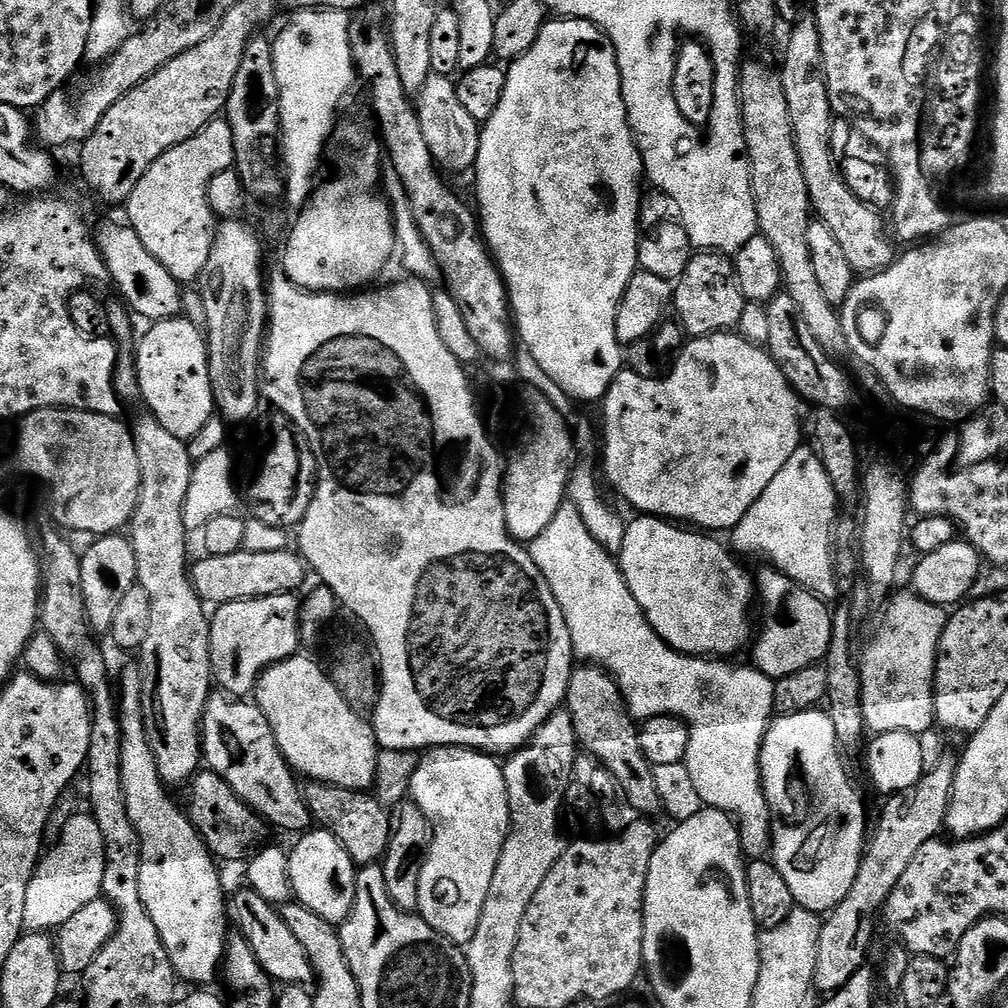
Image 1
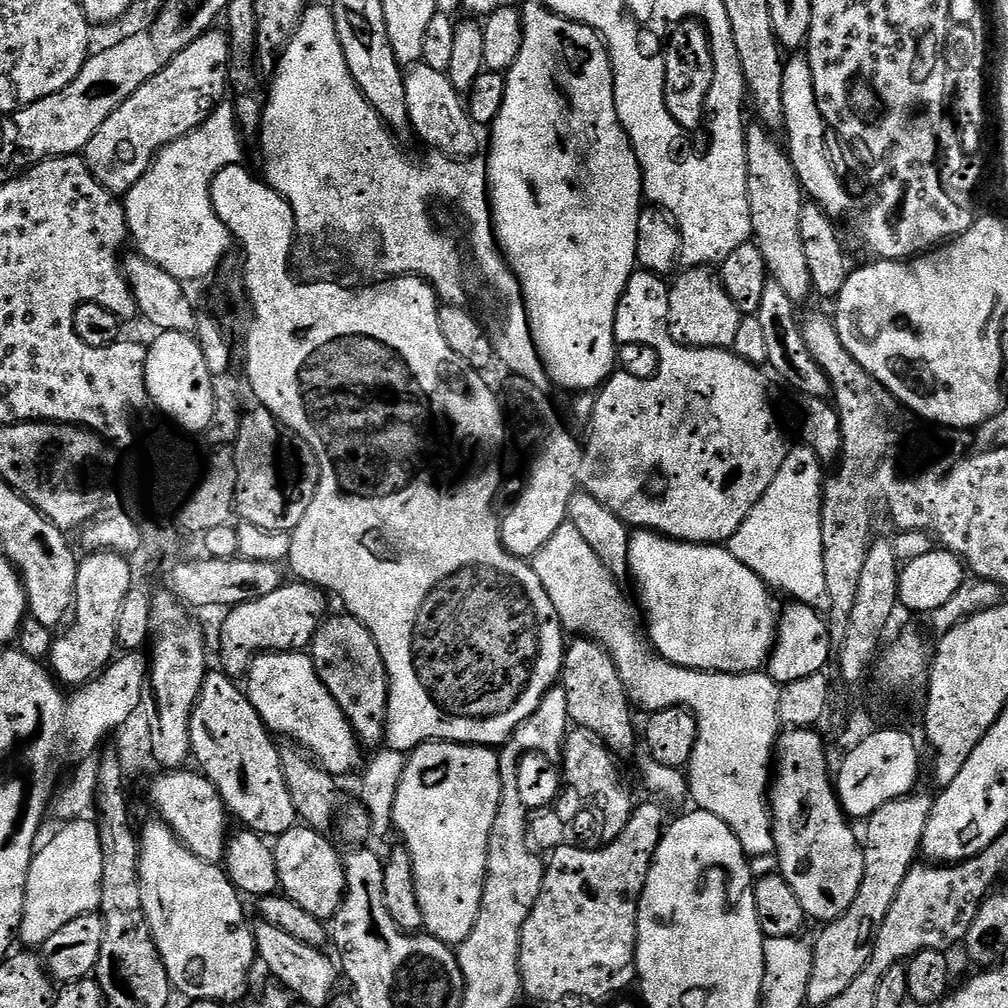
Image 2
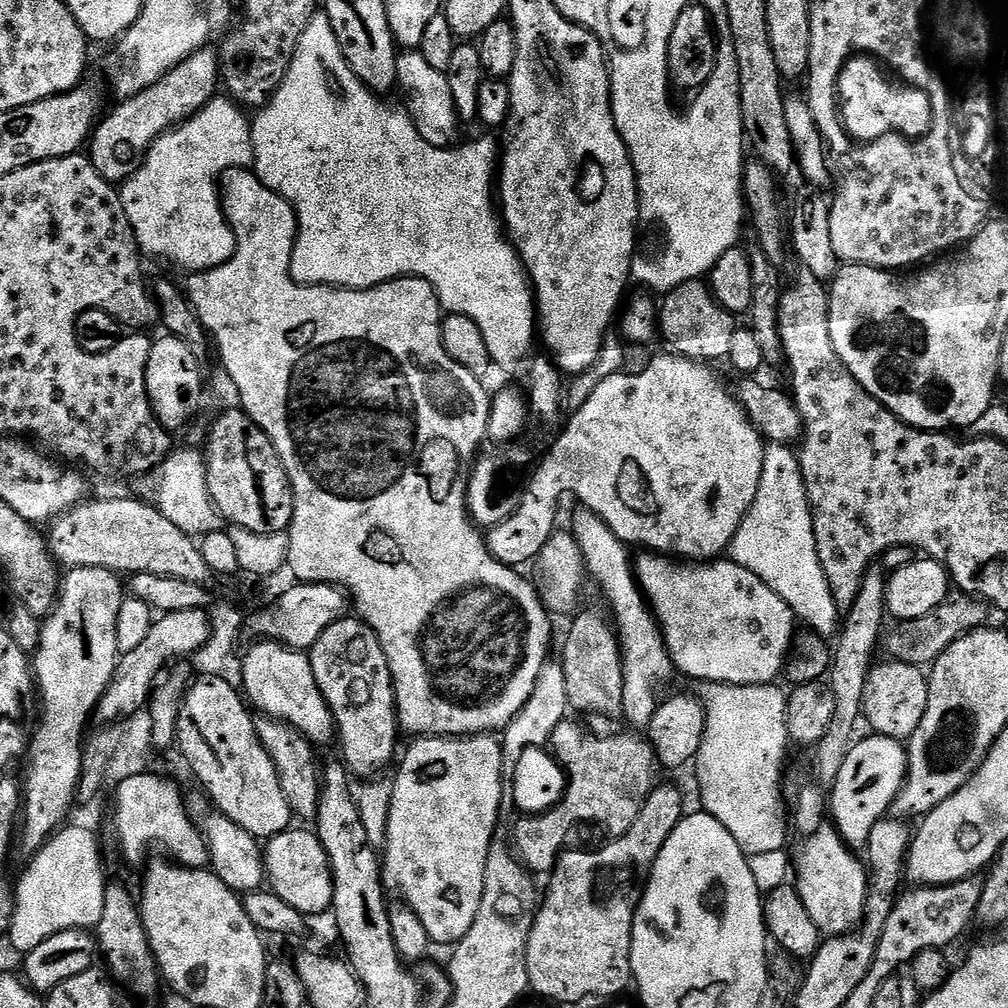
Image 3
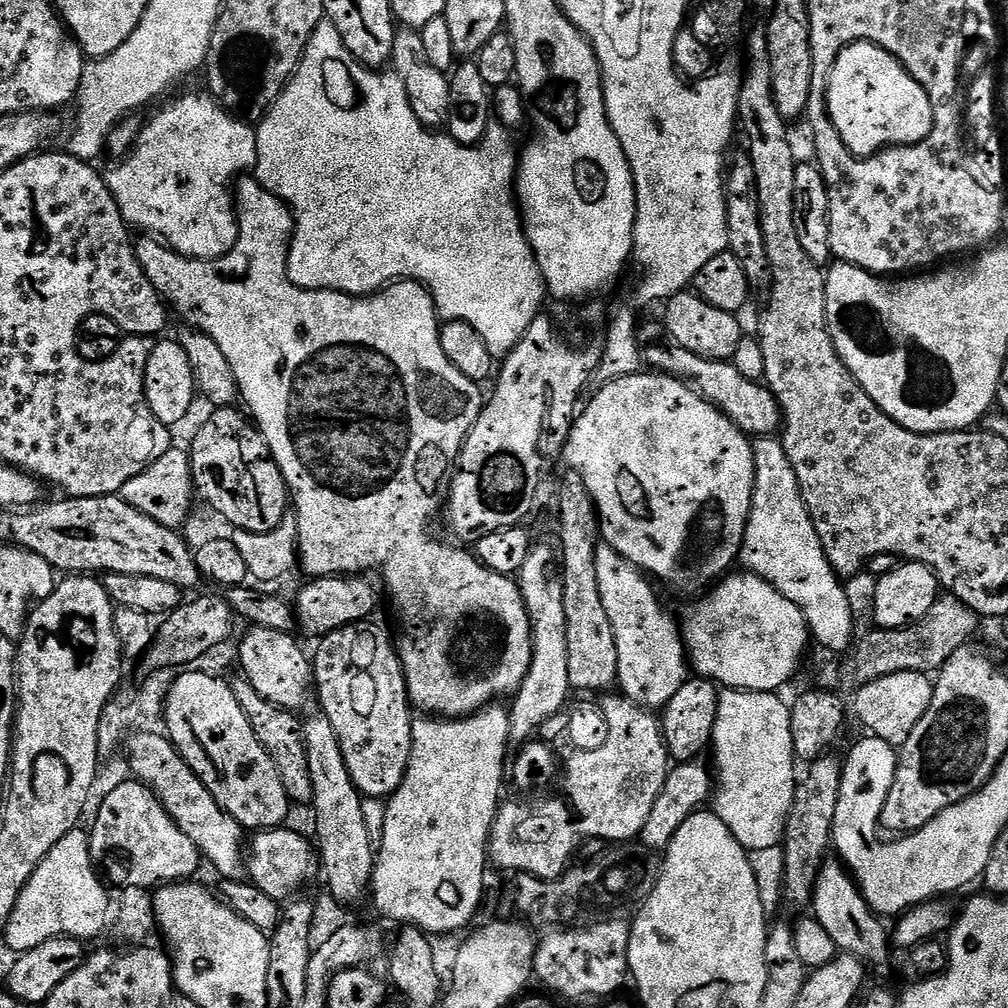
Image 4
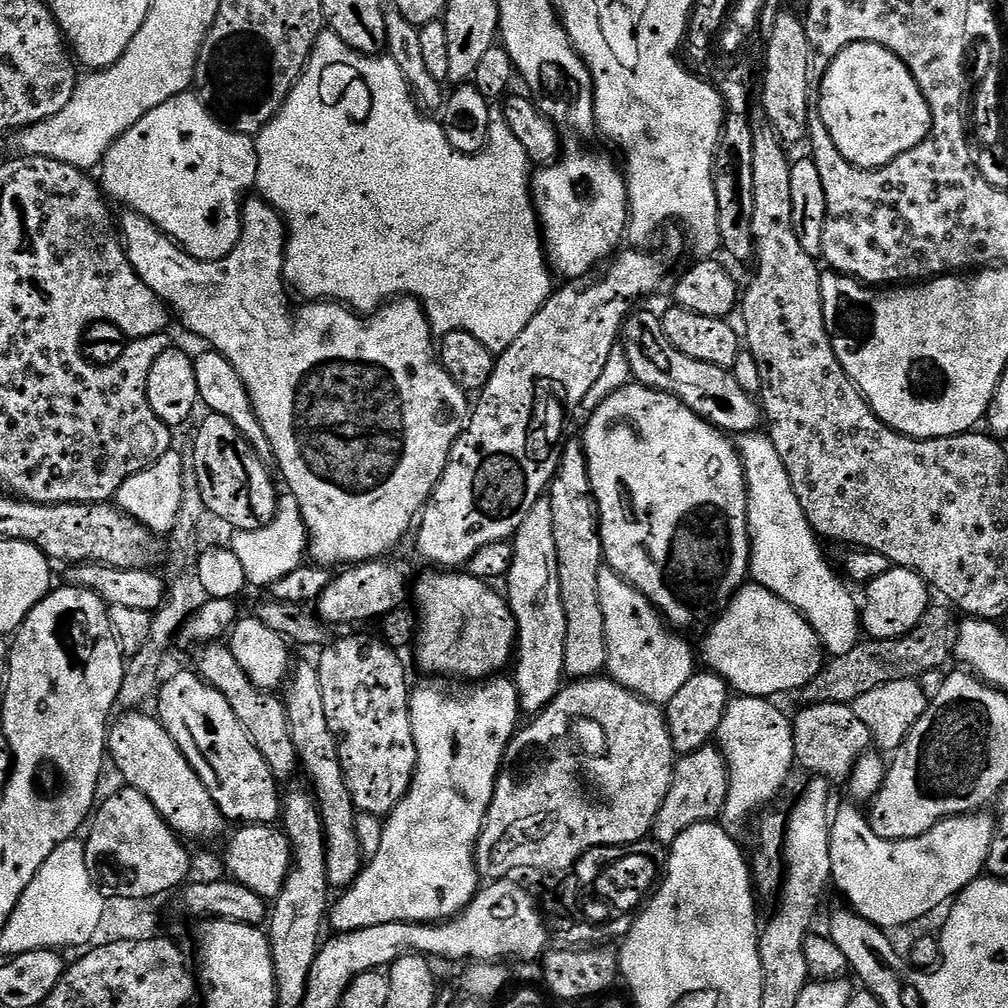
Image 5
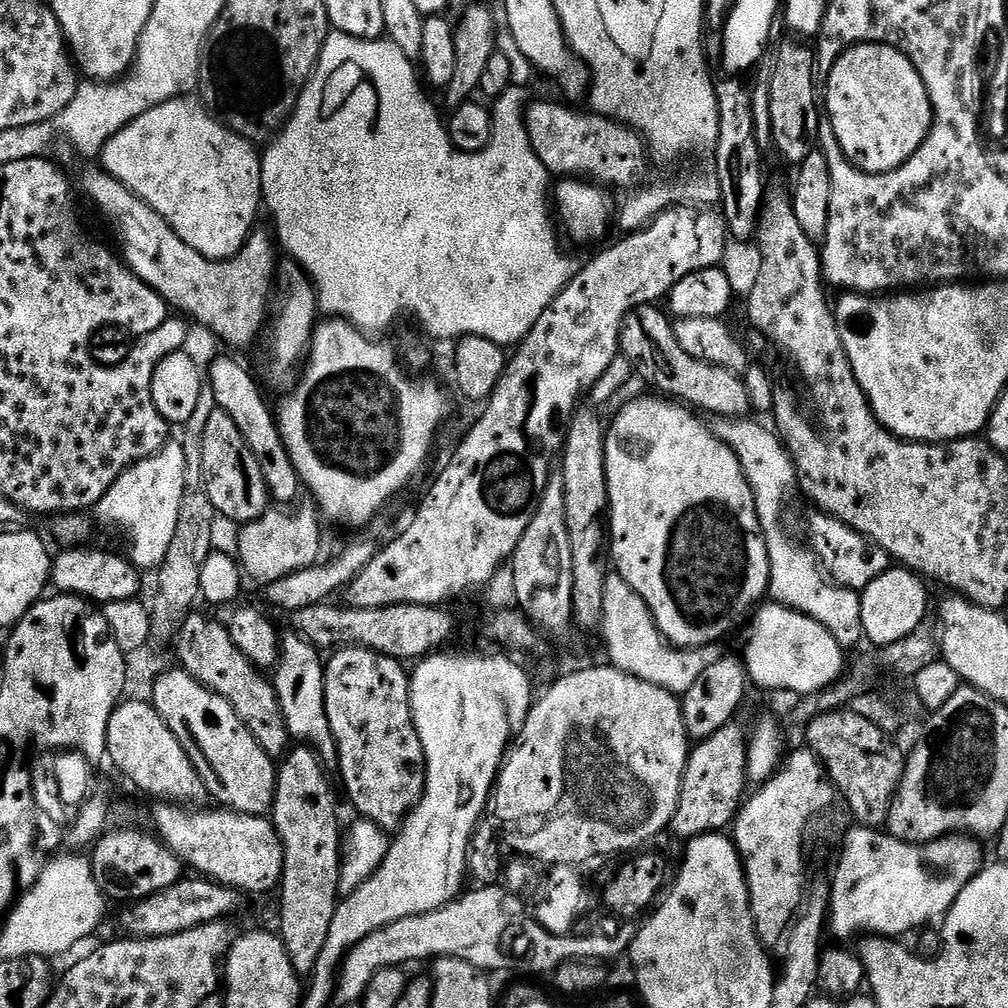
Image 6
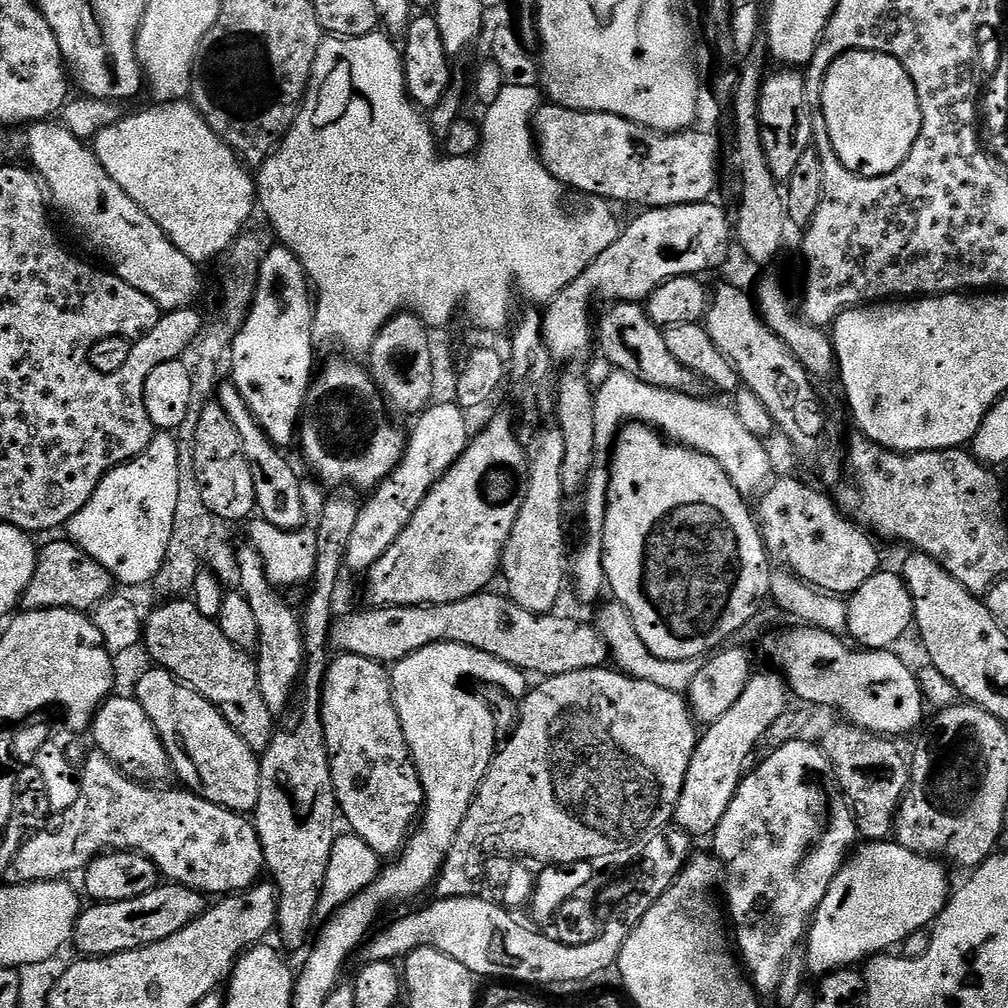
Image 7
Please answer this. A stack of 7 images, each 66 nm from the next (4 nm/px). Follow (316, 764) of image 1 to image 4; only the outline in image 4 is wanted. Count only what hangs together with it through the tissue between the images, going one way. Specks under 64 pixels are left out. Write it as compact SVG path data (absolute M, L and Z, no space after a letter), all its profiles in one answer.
M255 626L247 629L241 640L238 640L238 668L244 671L248 684L261 700L285 710L297 710L314 692L314 664L302 649L296 645L295 635L285 634L278 630L266 630Z

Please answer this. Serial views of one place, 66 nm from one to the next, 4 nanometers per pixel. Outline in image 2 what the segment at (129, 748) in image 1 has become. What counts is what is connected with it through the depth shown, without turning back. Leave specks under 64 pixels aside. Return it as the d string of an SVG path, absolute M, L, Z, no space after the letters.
M152 818L144 829L140 828L138 839L142 910L173 989L179 995L181 992L188 1000L208 1000L214 1006L232 1004L242 999L248 992L248 975L252 972L252 963L255 965L258 960L256 939L250 919L244 913L245 901L241 893L236 891L236 885L228 877L227 871L220 864L202 862L202 858L191 852L159 818Z

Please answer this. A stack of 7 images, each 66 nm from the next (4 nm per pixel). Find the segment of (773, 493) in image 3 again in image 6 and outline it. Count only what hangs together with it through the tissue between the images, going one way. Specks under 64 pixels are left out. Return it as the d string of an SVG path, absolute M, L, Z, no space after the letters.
M763 498L756 501L756 519L760 521L760 532L764 537L766 550L768 551L768 591L771 599L777 604L785 604L787 608L793 608L795 612L801 612L817 620L822 626L826 626L826 630L839 642L841 648L851 650L864 636L864 627L861 624L860 614L860 593L851 592L849 588L840 588L832 583L818 567L817 561L814 559L811 551L804 546L799 548L788 537L788 532L784 529L784 508L782 505L783 503L776 502L770 506L769 501Z

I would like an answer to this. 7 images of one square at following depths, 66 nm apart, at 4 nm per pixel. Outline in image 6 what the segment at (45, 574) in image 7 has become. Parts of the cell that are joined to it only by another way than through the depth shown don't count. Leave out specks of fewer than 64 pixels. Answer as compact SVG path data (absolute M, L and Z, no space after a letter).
M81 546L61 551L52 562L50 584L57 593L78 596L96 606L135 600L141 594L139 569L133 568L127 559L122 560L110 552L99 552L93 546Z

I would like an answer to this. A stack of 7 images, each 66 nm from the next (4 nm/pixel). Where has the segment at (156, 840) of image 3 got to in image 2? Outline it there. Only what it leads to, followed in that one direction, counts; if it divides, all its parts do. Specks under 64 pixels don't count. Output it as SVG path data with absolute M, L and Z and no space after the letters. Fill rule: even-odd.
M164 770L148 788L148 800L156 807L155 815L171 828L172 833L202 862L220 864L227 857L228 820L230 813L214 782L199 770ZM161 775L161 776L160 776ZM160 776L160 777L159 777Z

